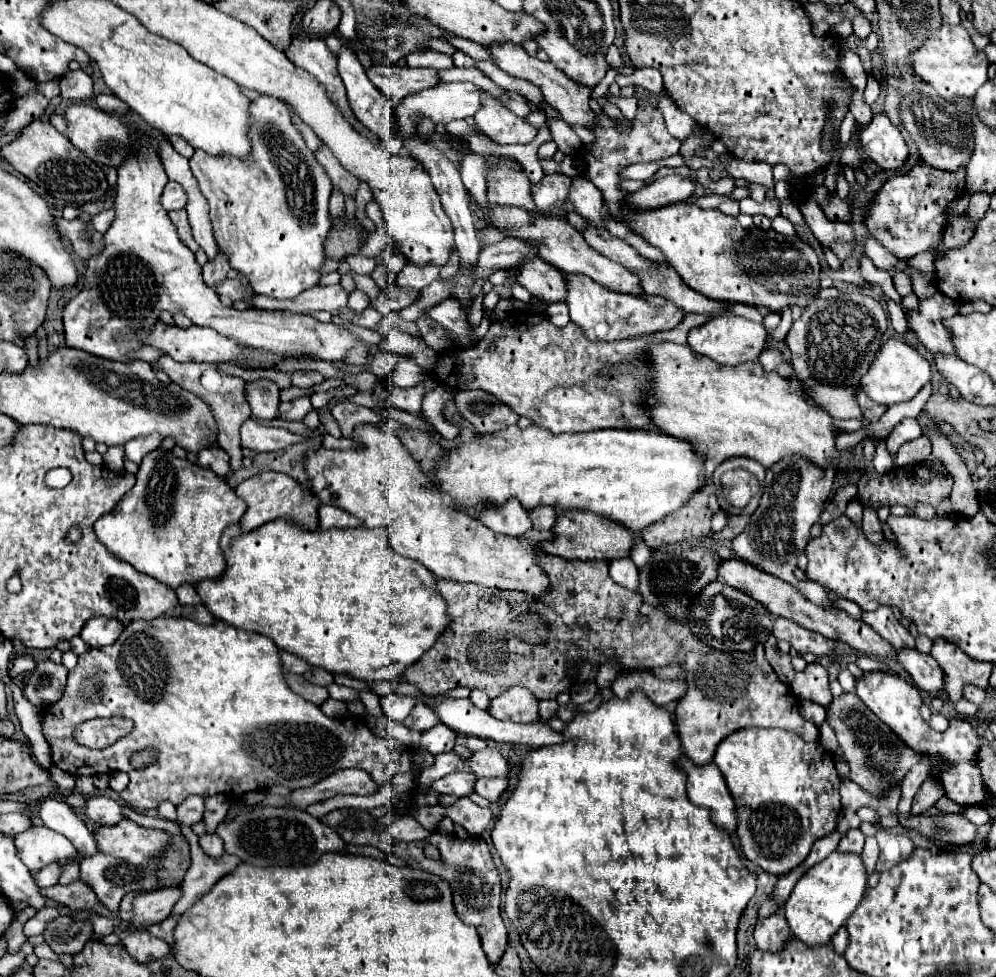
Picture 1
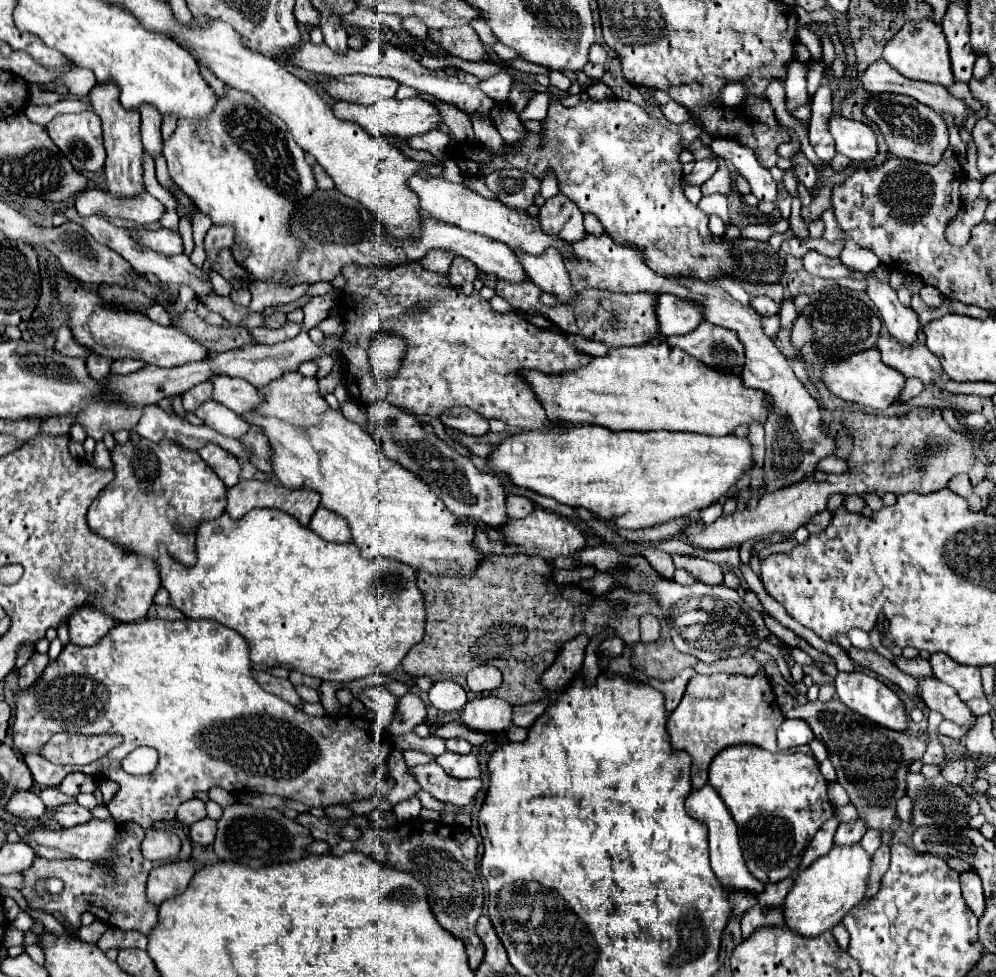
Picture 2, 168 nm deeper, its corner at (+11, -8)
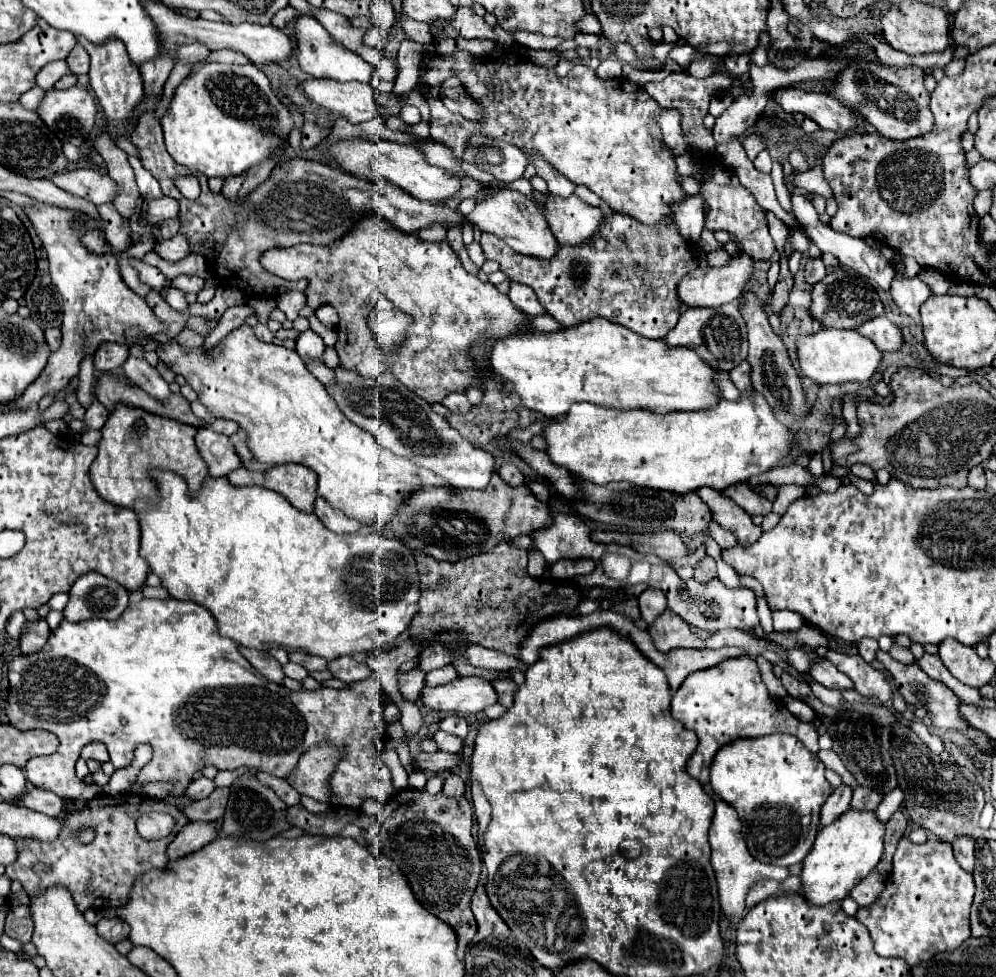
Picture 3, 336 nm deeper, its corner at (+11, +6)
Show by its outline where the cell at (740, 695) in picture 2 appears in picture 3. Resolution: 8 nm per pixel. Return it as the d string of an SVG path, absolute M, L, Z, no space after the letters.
M751 658L725 660L709 670L693 672L685 678L681 688L675 692L671 702L671 714L681 720L689 730L697 732L699 746L687 762L687 772L699 780L703 786L709 784L709 766L717 750L737 738L759 738L767 734L793 734L807 750L819 750L817 728L813 722L799 722L789 714L789 710L775 698L769 696L765 684L759 678L759 668Z

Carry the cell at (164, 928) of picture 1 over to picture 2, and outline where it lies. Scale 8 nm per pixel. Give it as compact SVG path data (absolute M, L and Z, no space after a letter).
M109 928L101 936L97 946L103 952L107 948L141 948L141 950L147 950L147 936L143 936L141 932L123 932L117 928Z

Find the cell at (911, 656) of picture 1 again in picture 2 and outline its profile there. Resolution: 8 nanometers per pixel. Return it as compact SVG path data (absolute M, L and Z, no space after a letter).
M919 678L919 698L927 710L943 714L945 720L951 720L963 728L973 728L975 716L969 712L965 702L959 700L957 692L937 678Z

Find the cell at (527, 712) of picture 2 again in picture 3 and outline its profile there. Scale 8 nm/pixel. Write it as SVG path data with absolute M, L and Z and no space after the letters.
M495 678L495 680L491 680L491 684L497 692L497 702L503 704L505 708L509 708L513 702L513 694L515 694L517 684L511 678Z

